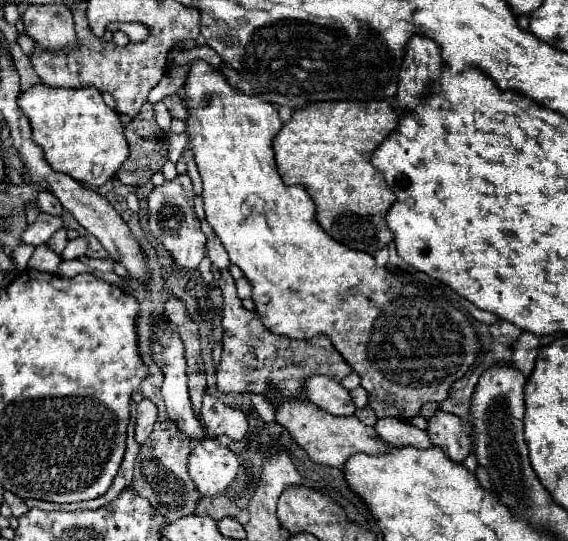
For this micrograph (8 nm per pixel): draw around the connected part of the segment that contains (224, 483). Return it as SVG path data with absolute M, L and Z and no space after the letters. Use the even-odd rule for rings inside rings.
M206 438L194 446L188 472L202 496L216 496L236 478L238 458L218 438Z

